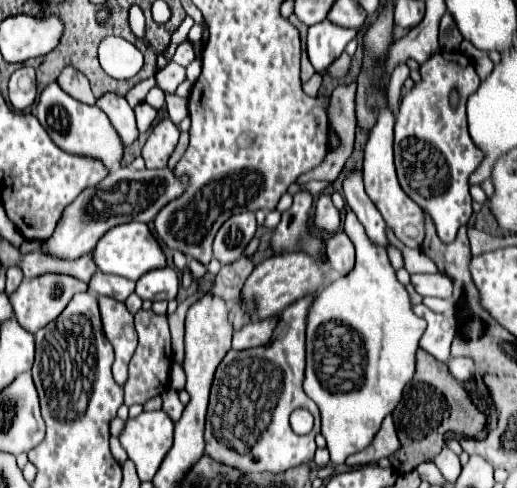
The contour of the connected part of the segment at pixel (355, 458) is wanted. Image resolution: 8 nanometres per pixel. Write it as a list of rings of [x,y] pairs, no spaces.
[[[386,416],[378,434],[374,436],[372,444],[368,448],[364,448],[362,452],[356,452],[352,456],[346,458],[346,464],[356,468],[356,466],[366,466],[366,464],[374,464],[380,458],[388,458],[390,454],[394,454],[398,450],[398,436],[396,436],[396,428],[392,422],[392,416]]]

